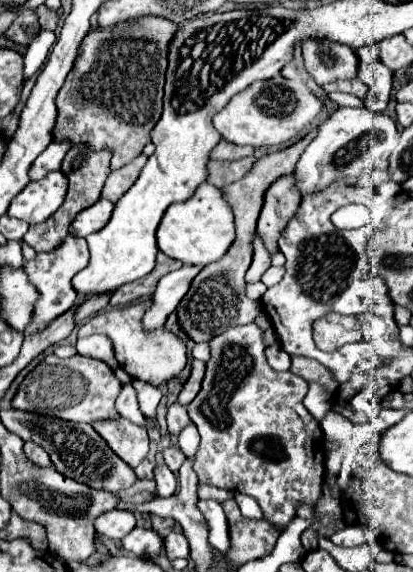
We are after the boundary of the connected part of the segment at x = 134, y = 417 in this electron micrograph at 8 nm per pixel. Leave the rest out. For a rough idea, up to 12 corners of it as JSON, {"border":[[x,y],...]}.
{"border":[[133,380],[123,384],[117,412],[139,426],[147,424]]}

